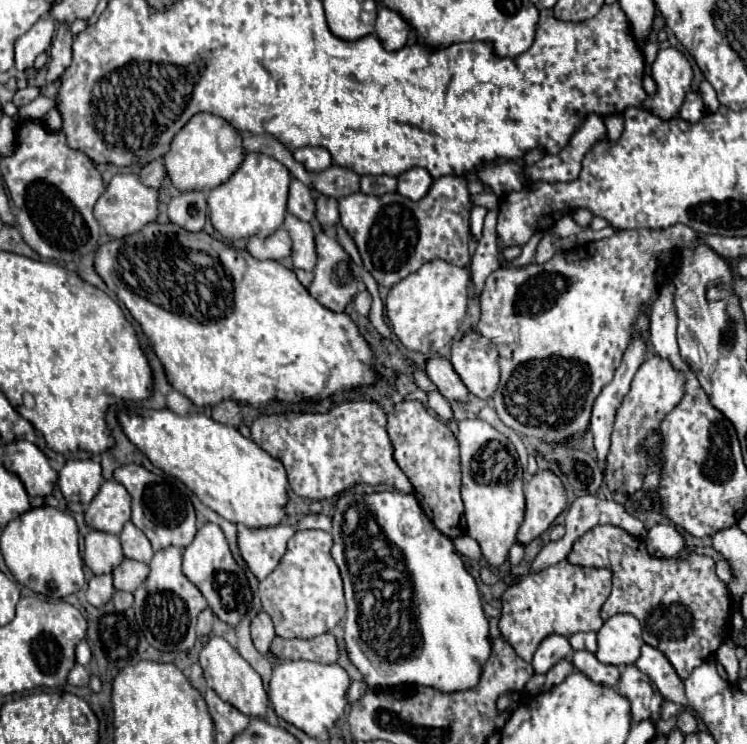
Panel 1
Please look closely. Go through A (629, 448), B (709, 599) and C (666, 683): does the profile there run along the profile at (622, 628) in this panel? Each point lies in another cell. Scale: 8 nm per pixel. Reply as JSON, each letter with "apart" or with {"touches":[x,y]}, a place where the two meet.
{"A":"apart","B":{"touches":[634,616]},"C":{"touches":[640,654]}}

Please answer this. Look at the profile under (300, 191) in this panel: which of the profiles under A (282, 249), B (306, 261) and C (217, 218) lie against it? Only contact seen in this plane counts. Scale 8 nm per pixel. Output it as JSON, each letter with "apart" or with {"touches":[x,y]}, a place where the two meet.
{"A":"apart","B":{"touches":[299,218]},"C":{"touches":[287,195]}}

